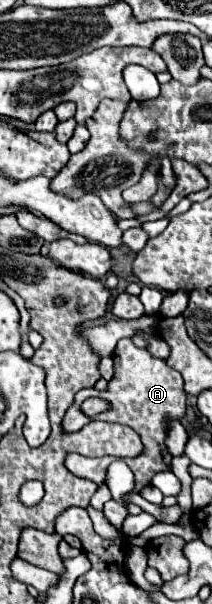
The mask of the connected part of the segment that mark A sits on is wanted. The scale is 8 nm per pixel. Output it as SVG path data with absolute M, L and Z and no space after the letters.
M124 338L118 342L116 350L114 350L114 376L108 382L106 390L96 390L96 388L88 388L88 390L80 390L74 398L74 404L68 408L66 416L64 416L64 430L66 432L78 432L84 428L84 424L92 422L94 418L86 416L82 412L82 402L90 396L100 396L104 400L110 400L112 410L100 414L100 420L108 420L108 422L120 422L120 424L128 424L132 430L136 430L144 442L144 452L136 458L126 458L128 468L134 472L134 492L142 492L144 488L152 486L152 478L158 472L170 470L170 462L172 462L172 454L166 448L166 436L168 436L168 426L174 420L182 420L186 414L186 392L184 392L184 384L182 384L182 376L180 372L166 368L164 360L156 360L148 354L148 350L144 348L136 348L130 338Z

